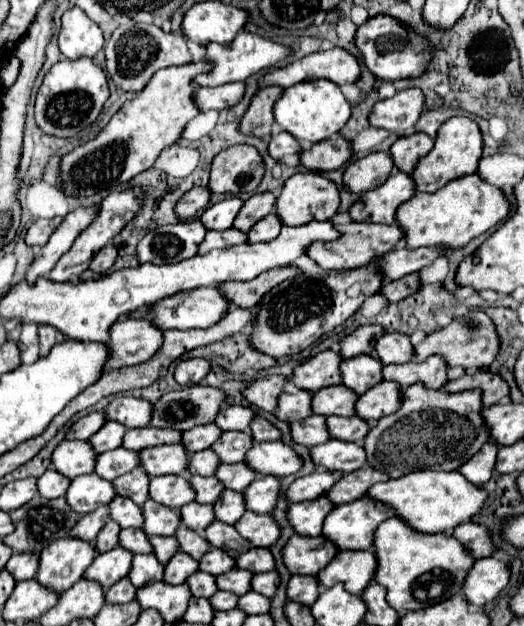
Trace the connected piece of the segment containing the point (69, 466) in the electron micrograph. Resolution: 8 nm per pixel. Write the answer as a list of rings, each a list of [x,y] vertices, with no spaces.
[[[63,440],[53,456],[51,456],[51,468],[57,470],[61,476],[73,480],[83,474],[91,474],[95,468],[95,450],[89,442],[79,440]]]

